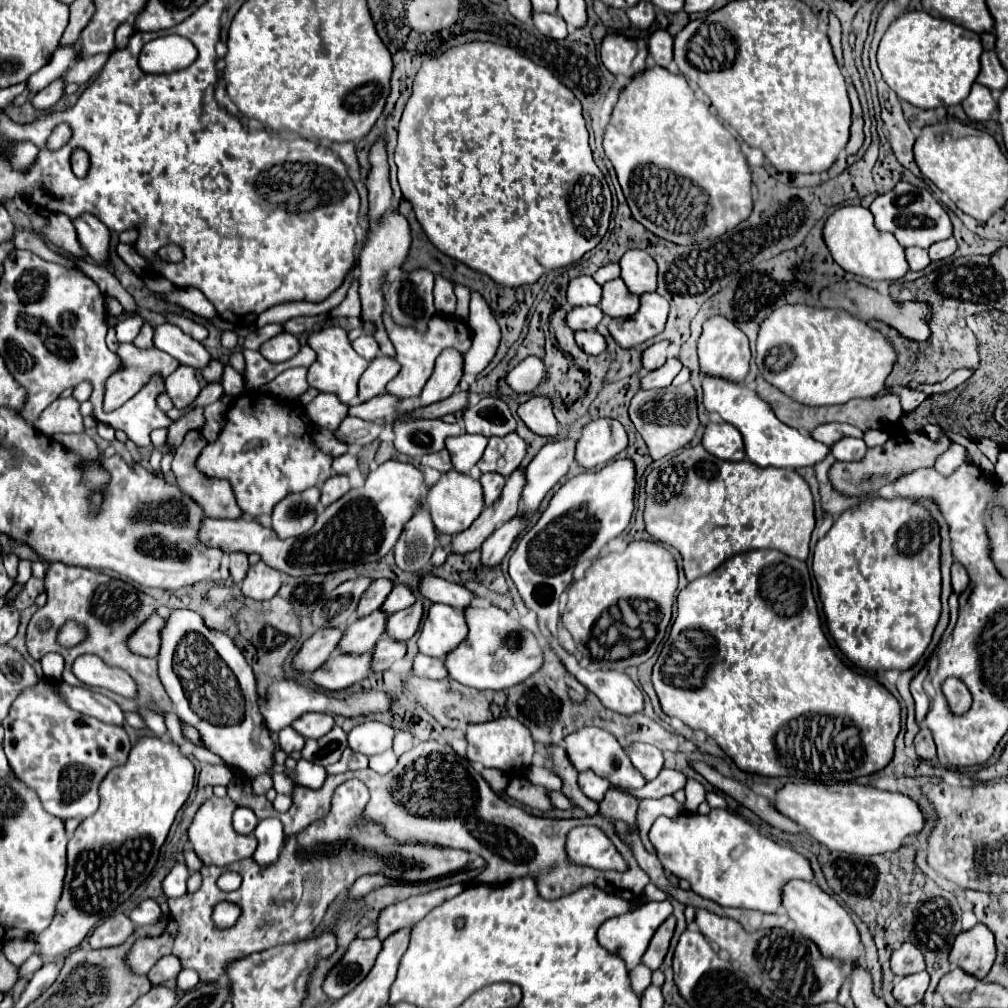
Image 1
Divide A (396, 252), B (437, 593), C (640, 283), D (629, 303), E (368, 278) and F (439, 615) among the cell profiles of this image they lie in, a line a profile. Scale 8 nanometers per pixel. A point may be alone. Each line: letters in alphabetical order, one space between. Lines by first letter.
A E
B
C
D
F

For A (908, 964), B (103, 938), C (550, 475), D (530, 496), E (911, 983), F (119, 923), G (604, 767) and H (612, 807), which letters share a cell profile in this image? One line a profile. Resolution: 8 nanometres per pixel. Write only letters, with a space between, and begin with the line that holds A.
A
B F
C D
E
G
H

